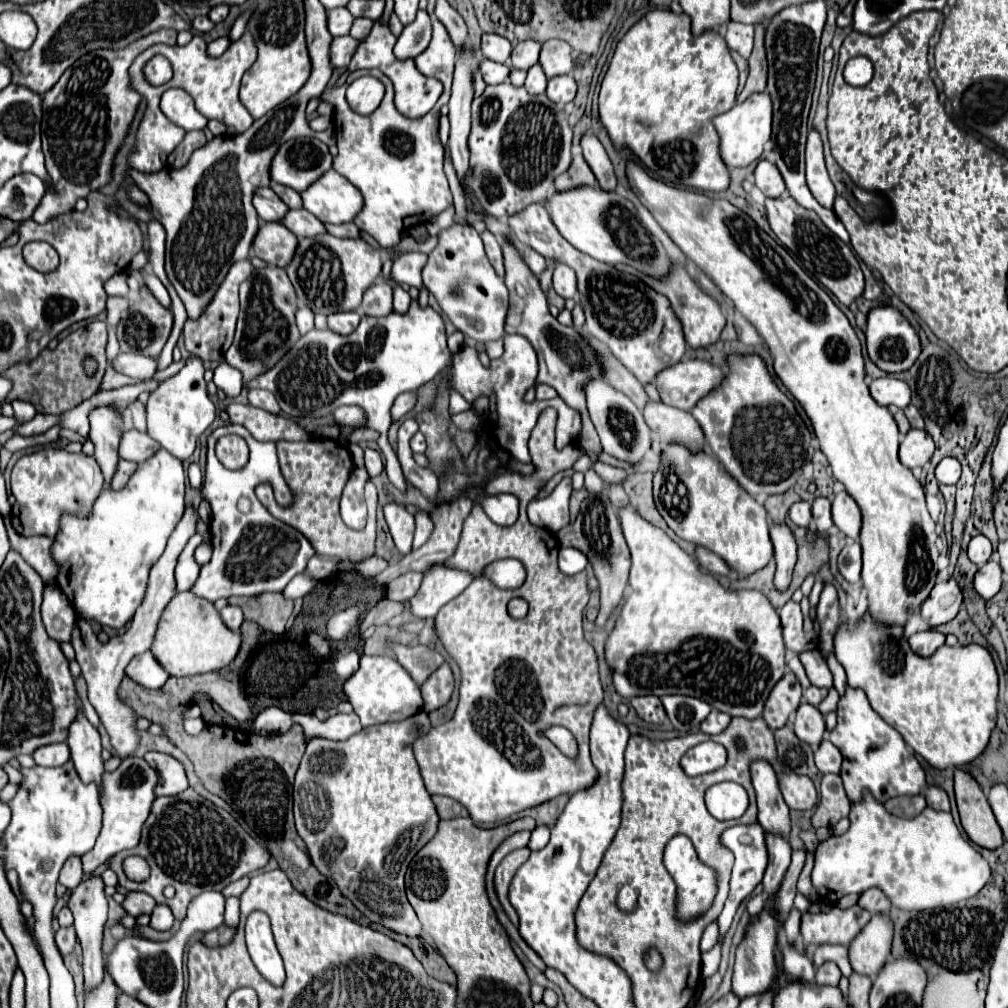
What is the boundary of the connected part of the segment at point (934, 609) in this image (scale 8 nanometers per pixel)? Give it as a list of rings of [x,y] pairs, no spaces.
[[[950,578],[932,588],[926,602],[922,602],[920,616],[928,622],[930,628],[934,628],[950,622],[958,614],[960,606],[962,606],[962,592],[956,580]]]

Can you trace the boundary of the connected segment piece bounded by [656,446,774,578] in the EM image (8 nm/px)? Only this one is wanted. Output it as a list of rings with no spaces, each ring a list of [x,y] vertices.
[[[670,446],[664,450],[664,466],[672,468],[678,480],[686,486],[688,498],[688,512],[680,518],[674,518],[664,510],[664,502],[656,498],[656,506],[662,512],[666,524],[674,530],[676,536],[704,546],[710,552],[718,554],[730,570],[738,574],[738,578],[746,578],[760,568],[764,568],[774,558],[774,548],[768,536],[768,516],[764,506],[756,504],[718,464],[716,458],[708,456],[706,452],[690,454],[682,446]]]

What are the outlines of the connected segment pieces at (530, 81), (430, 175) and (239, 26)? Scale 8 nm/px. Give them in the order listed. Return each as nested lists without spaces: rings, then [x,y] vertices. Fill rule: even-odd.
[[[534,64],[528,70],[528,78],[526,78],[526,84],[524,86],[526,86],[526,90],[530,94],[542,94],[546,90],[546,76],[544,76],[540,64]]]
[[[432,18],[432,40],[430,46],[418,56],[418,70],[426,76],[432,76],[444,84],[444,94],[438,104],[420,120],[410,120],[402,116],[394,105],[394,87],[388,76],[380,70],[356,70],[350,72],[346,82],[336,88],[326,88],[322,94],[322,102],[334,106],[334,134],[338,154],[334,156],[332,168],[346,176],[364,196],[364,208],[354,218],[354,224],[368,232],[380,248],[392,248],[400,242],[402,230],[424,224],[432,216],[440,214],[452,204],[452,194],[448,186],[448,178],[444,174],[444,148],[438,138],[438,118],[440,108],[450,100],[452,72],[456,64],[456,48],[442,26],[440,20]],[[370,74],[386,86],[384,100],[376,112],[370,116],[356,114],[346,102],[346,88],[356,78]]]
[[[244,14],[244,16],[240,16],[236,22],[234,22],[234,26],[232,26],[232,30],[230,30],[230,42],[236,42],[242,34],[244,34],[244,30],[246,30],[246,20],[248,20],[248,14]]]

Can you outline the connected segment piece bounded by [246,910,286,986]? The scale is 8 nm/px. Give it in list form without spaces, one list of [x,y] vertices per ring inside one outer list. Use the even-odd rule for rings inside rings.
[[[252,912],[246,920],[246,944],[258,972],[272,984],[284,984],[284,964],[276,950],[270,918],[264,912]]]

